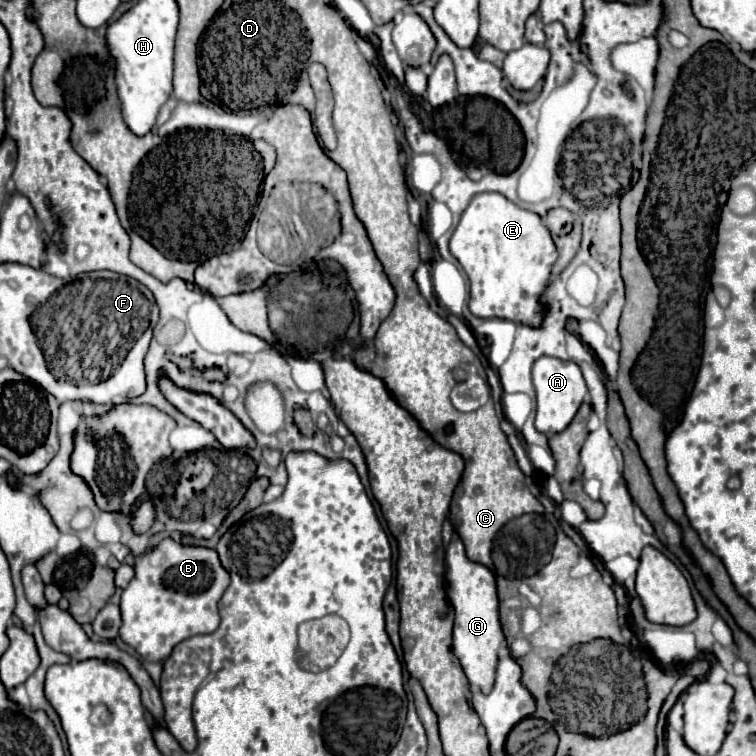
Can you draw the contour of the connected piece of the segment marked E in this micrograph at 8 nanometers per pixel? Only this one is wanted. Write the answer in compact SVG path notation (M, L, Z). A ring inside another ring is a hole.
M476 194L450 238L450 252L468 274L468 306L474 316L496 316L528 326L540 326L544 308L538 296L548 284L558 252L538 214L516 206L502 194Z

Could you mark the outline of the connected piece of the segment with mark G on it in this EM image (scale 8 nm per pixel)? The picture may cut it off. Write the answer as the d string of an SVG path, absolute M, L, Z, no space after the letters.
M458 536L450 542L445 550L447 566L448 600L454 606L454 654L458 656L462 670L472 686L480 692L490 692L494 686L498 650L504 642L504 634L498 618L498 596L494 574L472 560L468 560L464 552L464 544Z

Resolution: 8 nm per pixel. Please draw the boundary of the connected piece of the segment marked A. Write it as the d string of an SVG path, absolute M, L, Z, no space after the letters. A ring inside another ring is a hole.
M542 356L534 362L532 382L536 388L536 430L544 434L562 432L574 418L578 406L586 396L586 382L576 362L566 362L552 356Z

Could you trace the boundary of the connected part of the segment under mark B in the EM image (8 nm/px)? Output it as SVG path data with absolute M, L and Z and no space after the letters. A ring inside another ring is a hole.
M164 538L156 548L142 554L134 562L134 578L124 588L120 596L120 612L122 612L122 628L120 638L128 646L132 646L144 660L150 662L164 662L170 656L172 648L182 640L196 636L196 634L210 634L218 628L218 600L222 598L224 590L230 584L230 574L222 568L218 552L212 548L202 546L184 546L174 542L172 538Z

